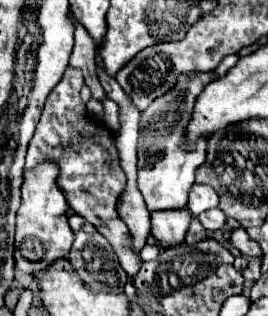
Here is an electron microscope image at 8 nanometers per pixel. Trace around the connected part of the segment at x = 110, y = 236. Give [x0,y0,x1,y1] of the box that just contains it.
[25,67,143,299]

